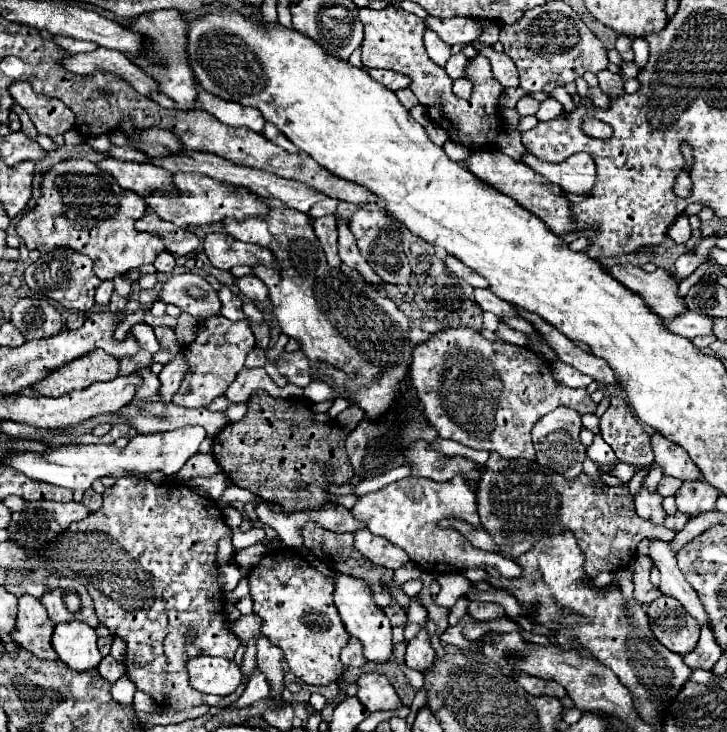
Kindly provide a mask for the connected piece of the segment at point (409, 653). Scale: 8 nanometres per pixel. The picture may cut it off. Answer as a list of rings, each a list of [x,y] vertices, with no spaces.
[[[422,622],[420,628],[422,630],[418,632],[418,636],[408,642],[408,648],[406,648],[406,666],[426,674],[426,672],[432,670],[436,656],[434,656],[434,650],[432,650],[428,634],[426,634],[426,622]]]

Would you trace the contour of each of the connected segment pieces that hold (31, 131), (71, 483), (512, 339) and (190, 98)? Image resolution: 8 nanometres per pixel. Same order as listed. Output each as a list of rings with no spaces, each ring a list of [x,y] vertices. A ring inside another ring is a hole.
[[[16,103],[12,105],[11,110],[18,114],[22,124],[21,130],[27,136],[30,136],[30,138],[34,138],[34,140],[36,140],[38,132],[35,129],[35,126],[33,125],[32,121],[30,120],[30,117],[26,110],[24,110],[21,106],[18,106]]]
[[[186,426],[172,432],[158,432],[152,436],[134,436],[124,450],[118,450],[114,444],[110,446],[96,446],[96,444],[78,444],[78,446],[64,446],[64,448],[52,448],[48,454],[14,454],[6,458],[6,466],[12,466],[20,472],[24,472],[32,480],[50,482],[56,486],[64,486],[70,490],[88,490],[96,478],[102,476],[114,476],[118,472],[140,472],[150,474],[154,470],[160,470],[168,476],[176,474],[190,456],[198,452],[200,442],[206,438],[204,428],[200,426]]]
[[[500,322],[496,334],[504,340],[504,342],[510,342],[510,344],[516,344],[516,346],[526,346],[526,338],[522,336],[522,332],[516,332],[516,330],[510,330],[504,322]]]
[[[156,10],[156,12],[142,14],[136,18],[134,24],[130,24],[130,30],[142,32],[150,40],[148,44],[150,52],[146,52],[140,58],[132,58],[132,56],[128,58],[140,68],[144,68],[146,74],[150,74],[160,84],[162,94],[176,100],[178,110],[192,110],[194,100],[196,100],[196,82],[194,82],[194,74],[186,60],[186,30],[184,30],[184,20],[180,12],[178,10]]]

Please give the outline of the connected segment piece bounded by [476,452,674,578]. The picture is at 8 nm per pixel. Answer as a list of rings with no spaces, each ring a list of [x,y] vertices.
[[[490,452],[488,462],[482,466],[482,474],[476,486],[476,498],[478,498],[478,512],[480,512],[480,520],[482,526],[490,532],[490,536],[496,540],[498,548],[504,552],[504,556],[510,558],[518,558],[524,552],[528,552],[538,540],[546,538],[546,536],[558,536],[564,532],[564,526],[568,526],[568,530],[572,530],[570,526],[586,526],[586,532],[574,532],[576,540],[580,544],[580,548],[584,550],[584,572],[590,578],[596,578],[600,572],[616,572],[622,570],[626,566],[630,566],[634,552],[636,552],[636,544],[642,538],[658,538],[658,540],[672,540],[674,532],[664,528],[664,526],[654,526],[648,524],[646,520],[640,520],[640,516],[636,516],[634,504],[632,504],[632,496],[628,492],[628,488],[616,486],[616,488],[608,488],[608,492],[598,490],[592,480],[586,474],[580,474],[574,480],[566,480],[560,474],[548,472],[548,468],[540,466],[538,462],[532,460],[504,460],[500,458],[496,452]]]

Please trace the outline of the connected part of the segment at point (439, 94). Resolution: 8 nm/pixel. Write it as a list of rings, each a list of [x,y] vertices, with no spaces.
[[[388,6],[382,10],[360,8],[360,20],[364,24],[364,42],[362,42],[362,64],[366,68],[386,68],[400,72],[412,80],[410,90],[420,100],[420,104],[428,110],[428,116],[434,124],[444,128],[452,142],[478,152],[482,148],[490,148],[496,144],[500,130],[504,128],[504,118],[500,114],[498,98],[502,94],[502,84],[492,76],[488,58],[476,56],[468,60],[468,68],[464,76],[472,76],[474,90],[470,100],[460,100],[452,92],[452,78],[444,68],[434,64],[424,48],[424,32],[428,30],[424,20],[412,12],[402,10],[400,6]]]

